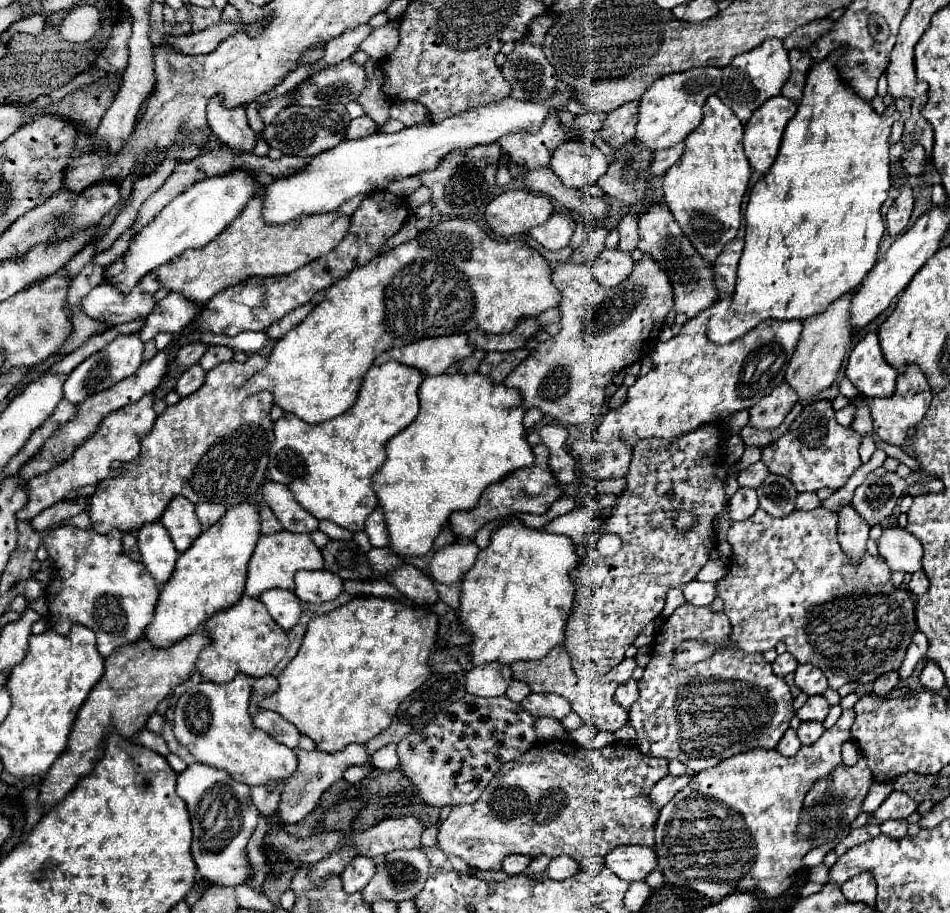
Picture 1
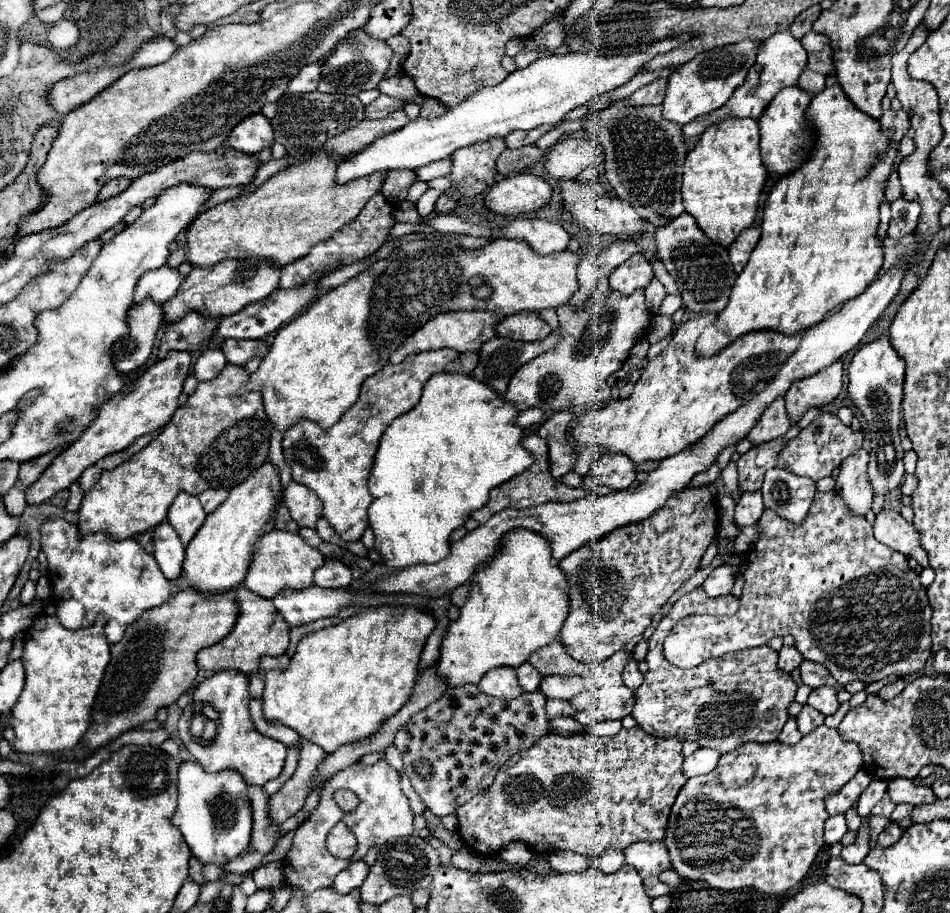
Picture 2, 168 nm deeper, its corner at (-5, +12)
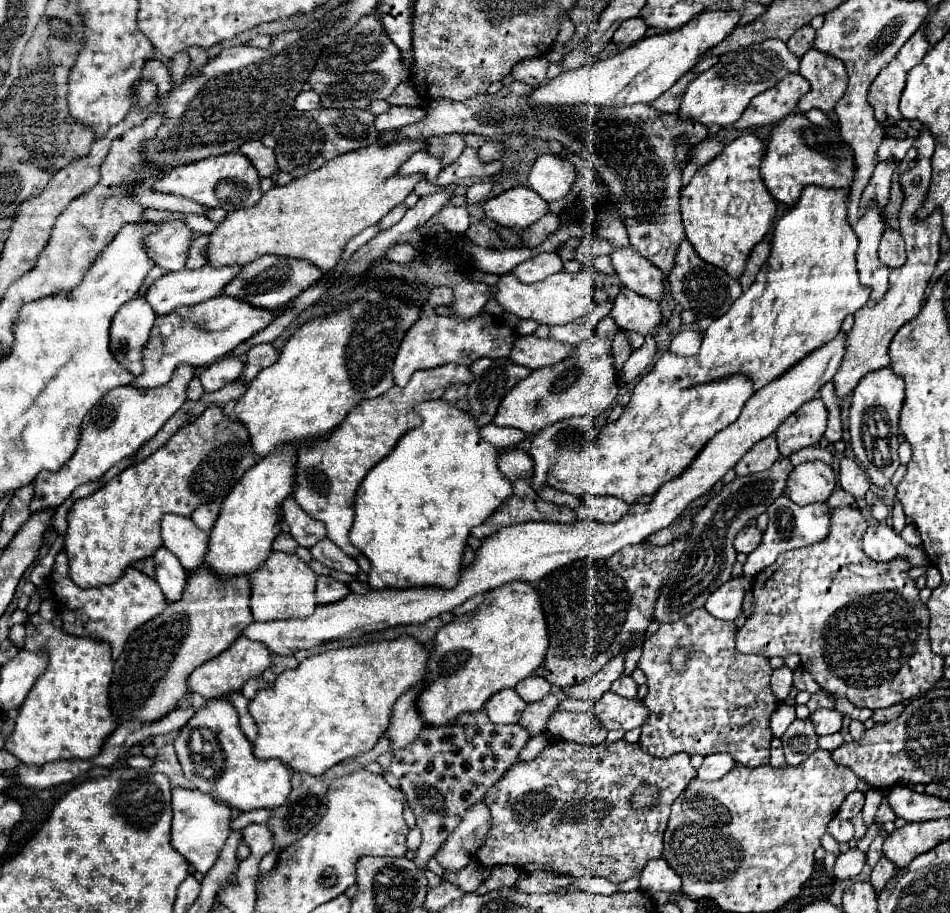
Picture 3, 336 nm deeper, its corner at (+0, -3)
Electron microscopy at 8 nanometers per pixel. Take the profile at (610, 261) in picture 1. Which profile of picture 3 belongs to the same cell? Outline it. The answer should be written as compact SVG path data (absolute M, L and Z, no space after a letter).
M621 287L617 297L613 299L611 317L621 329L647 335L653 333L655 327L659 325L661 309L657 301L645 295L637 295L629 287Z

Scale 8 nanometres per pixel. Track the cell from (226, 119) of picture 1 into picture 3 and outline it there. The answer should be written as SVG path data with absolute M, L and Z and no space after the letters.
M247 141L239 147L239 153L243 153L257 169L261 177L269 177L277 171L277 161L273 155L273 149L265 147L261 141Z

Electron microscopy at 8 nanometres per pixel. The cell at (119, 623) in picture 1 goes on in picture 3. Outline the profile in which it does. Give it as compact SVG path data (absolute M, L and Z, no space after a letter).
M61 549L55 555L55 565L47 577L47 587L57 605L57 613L63 621L61 629L75 637L107 641L111 645L113 659L117 659L117 655L123 651L125 639L133 629L145 625L149 619L157 617L167 607L167 599L161 593L157 581L137 571L135 567L127 567L115 583L99 585L93 589L77 587L69 577L69 559L65 555L65 549Z

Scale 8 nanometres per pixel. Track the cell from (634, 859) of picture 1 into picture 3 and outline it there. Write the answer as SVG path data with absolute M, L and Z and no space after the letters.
M663 857L649 861L639 873L639 891L643 891L647 897L653 897L659 891L669 893L679 889L681 889L681 879Z

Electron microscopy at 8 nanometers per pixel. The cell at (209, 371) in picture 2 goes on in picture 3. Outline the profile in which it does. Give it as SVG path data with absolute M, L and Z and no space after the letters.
M223 357L215 361L199 375L203 389L211 393L211 391L219 391L227 383L233 383L241 375L241 367L243 367L243 361L239 357Z

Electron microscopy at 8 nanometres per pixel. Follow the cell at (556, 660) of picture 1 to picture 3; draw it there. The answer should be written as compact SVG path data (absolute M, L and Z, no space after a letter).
M613 691L603 693L595 705L595 713L607 731L631 731L645 721L645 707L641 707L639 699L617 697Z

